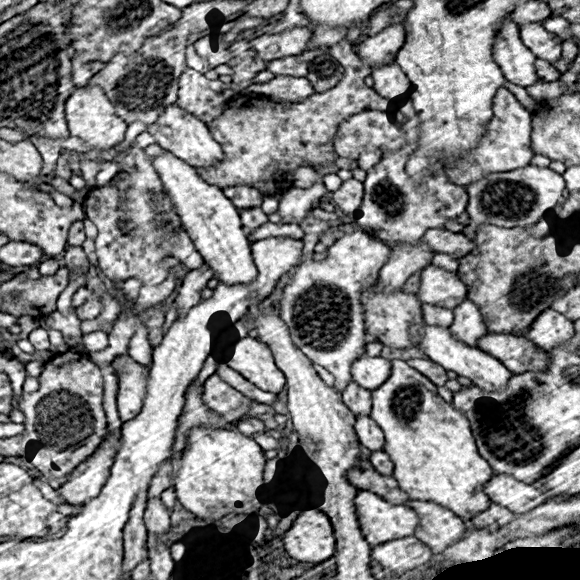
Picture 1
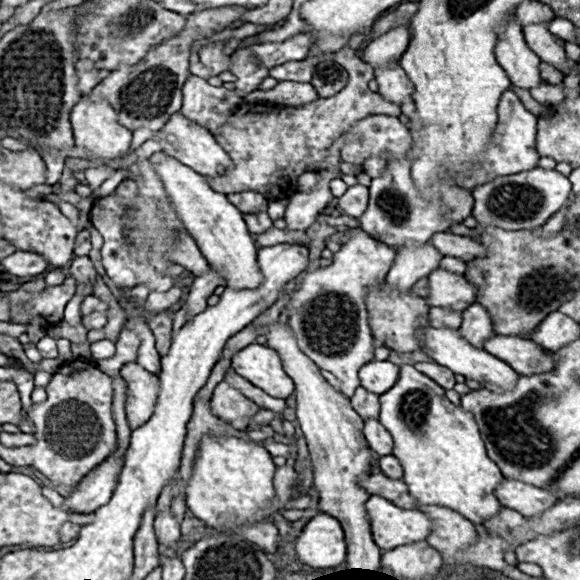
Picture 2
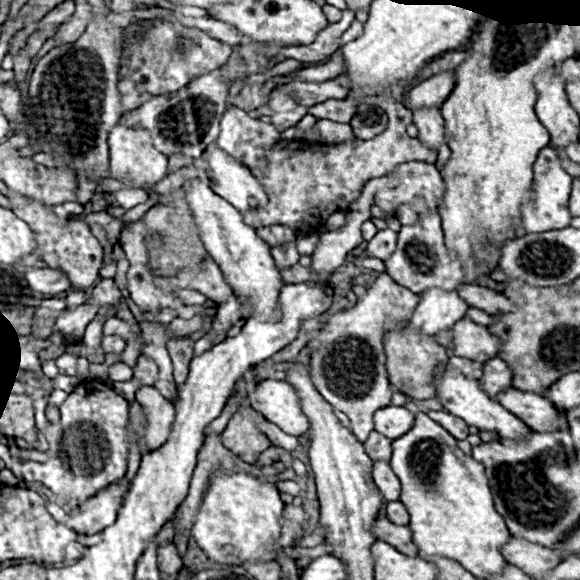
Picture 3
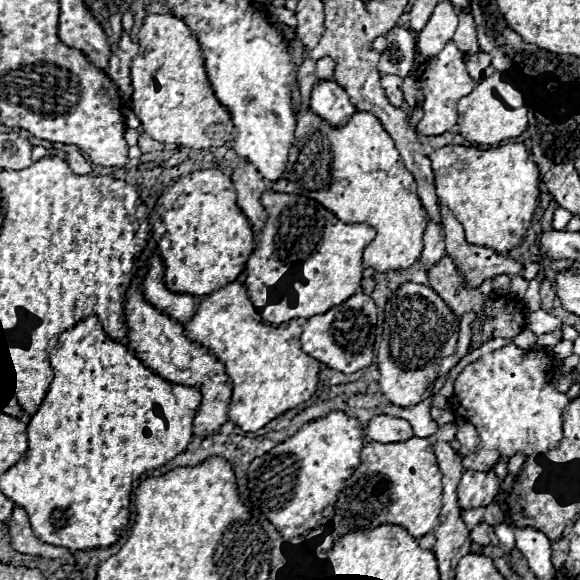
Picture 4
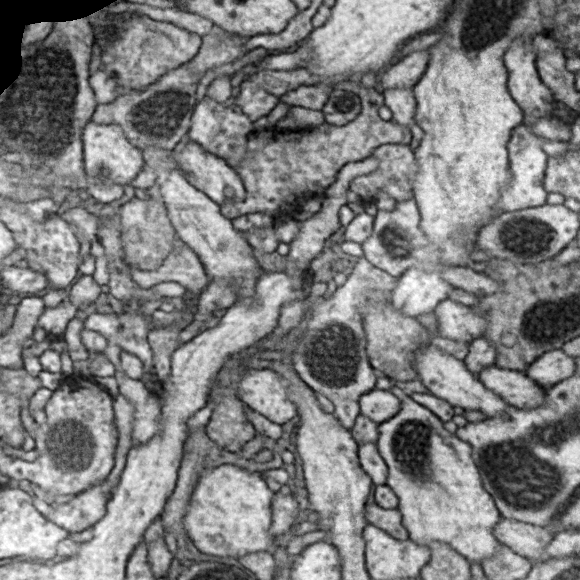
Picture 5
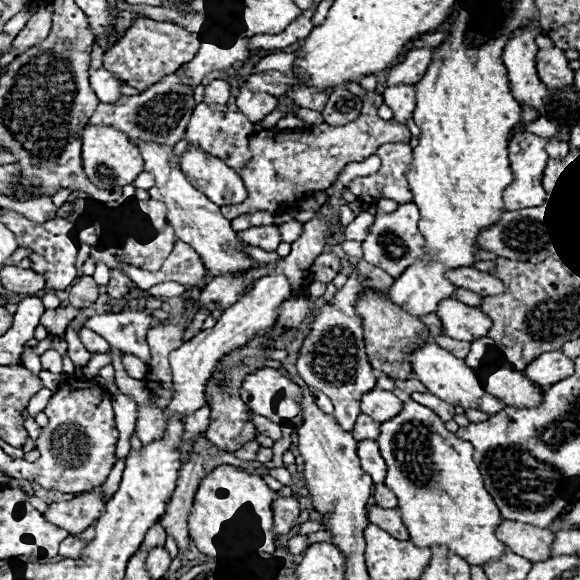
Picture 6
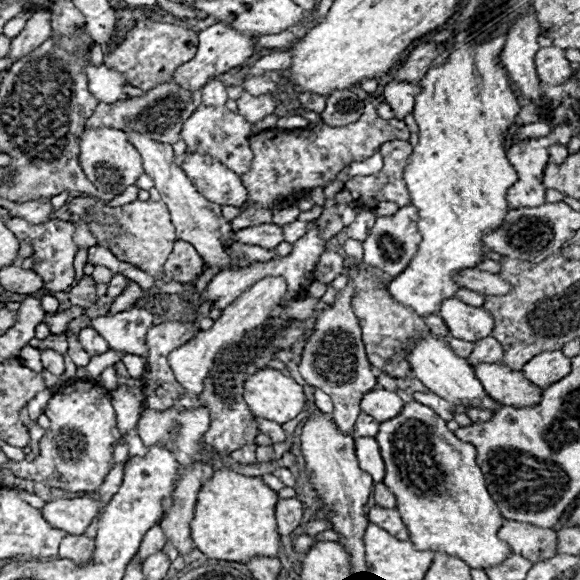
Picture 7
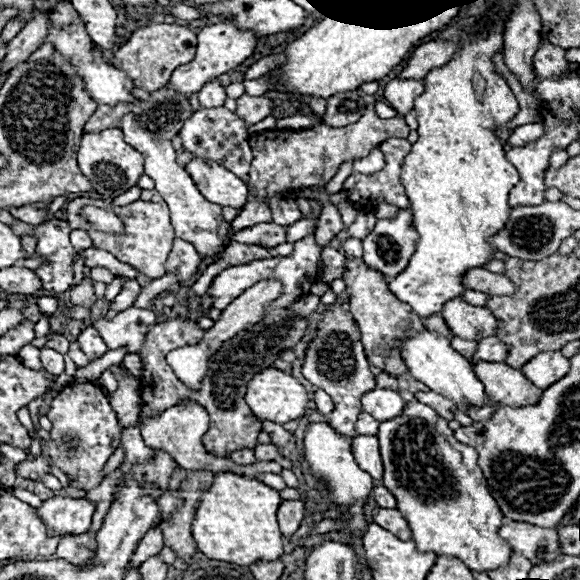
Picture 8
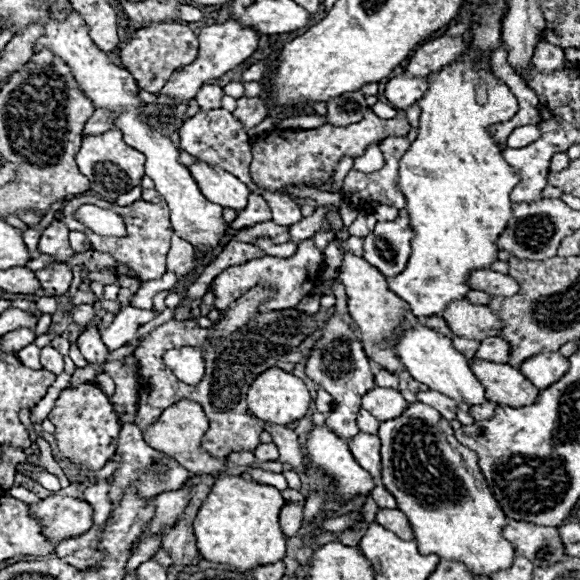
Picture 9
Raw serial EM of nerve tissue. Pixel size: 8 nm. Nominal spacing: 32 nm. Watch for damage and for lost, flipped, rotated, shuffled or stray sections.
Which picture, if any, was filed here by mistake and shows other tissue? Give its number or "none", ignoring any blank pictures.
4

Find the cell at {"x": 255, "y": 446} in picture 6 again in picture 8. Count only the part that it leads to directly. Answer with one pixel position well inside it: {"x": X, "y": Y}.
{"x": 246, "y": 456}

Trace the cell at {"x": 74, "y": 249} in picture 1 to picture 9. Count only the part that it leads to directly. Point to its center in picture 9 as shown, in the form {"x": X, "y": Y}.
{"x": 84, "y": 295}

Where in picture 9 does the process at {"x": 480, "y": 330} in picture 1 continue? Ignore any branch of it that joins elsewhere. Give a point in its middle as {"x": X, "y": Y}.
{"x": 495, "y": 349}

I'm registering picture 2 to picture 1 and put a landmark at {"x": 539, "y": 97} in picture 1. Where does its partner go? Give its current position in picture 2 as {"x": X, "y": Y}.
{"x": 544, "y": 99}

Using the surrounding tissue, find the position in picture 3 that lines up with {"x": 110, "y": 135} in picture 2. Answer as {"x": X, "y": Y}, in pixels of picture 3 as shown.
{"x": 145, "y": 158}

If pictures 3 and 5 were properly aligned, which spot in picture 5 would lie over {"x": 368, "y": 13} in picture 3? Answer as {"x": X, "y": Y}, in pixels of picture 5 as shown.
{"x": 336, "y": 0}

